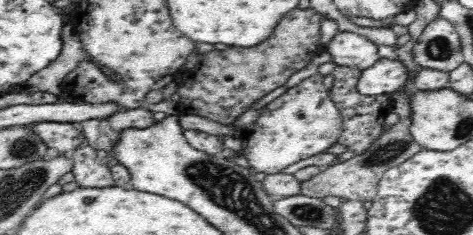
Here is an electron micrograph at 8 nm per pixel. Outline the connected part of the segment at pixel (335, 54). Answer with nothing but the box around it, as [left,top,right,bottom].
[324,31,380,71]

